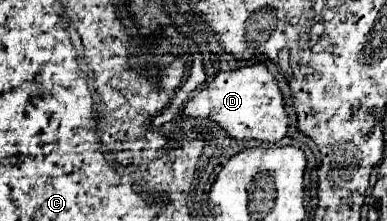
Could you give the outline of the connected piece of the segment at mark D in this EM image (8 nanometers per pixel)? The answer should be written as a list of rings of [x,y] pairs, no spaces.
[[[265,64],[219,72],[211,84],[207,84],[201,92],[195,94],[193,100],[187,102],[183,114],[191,118],[209,118],[229,138],[235,140],[259,140],[275,144],[287,134],[287,112],[283,96],[277,80],[269,74]]]

